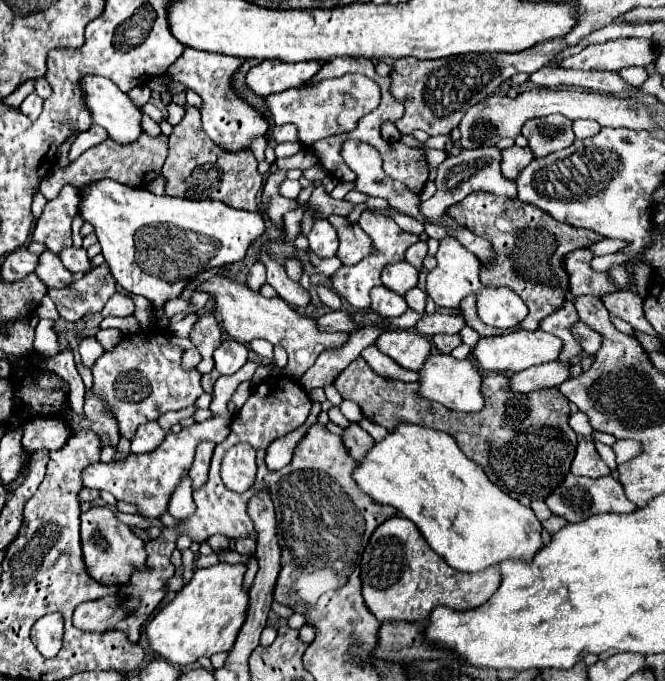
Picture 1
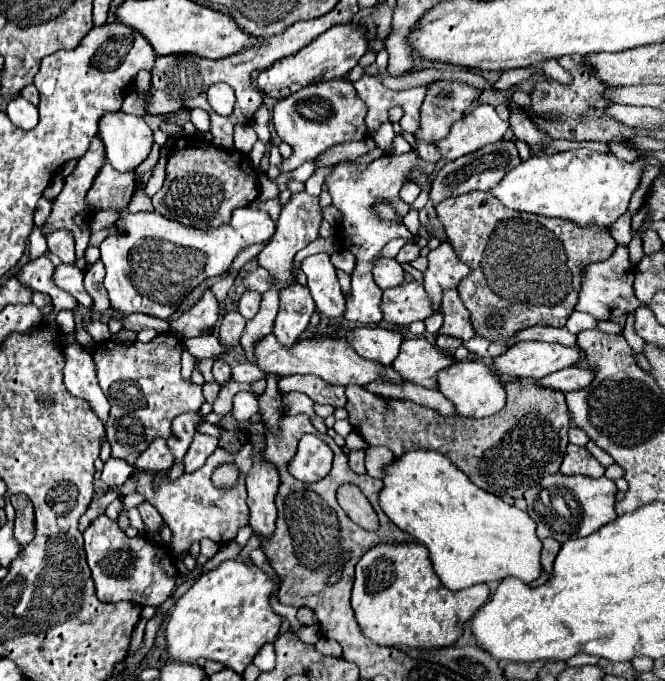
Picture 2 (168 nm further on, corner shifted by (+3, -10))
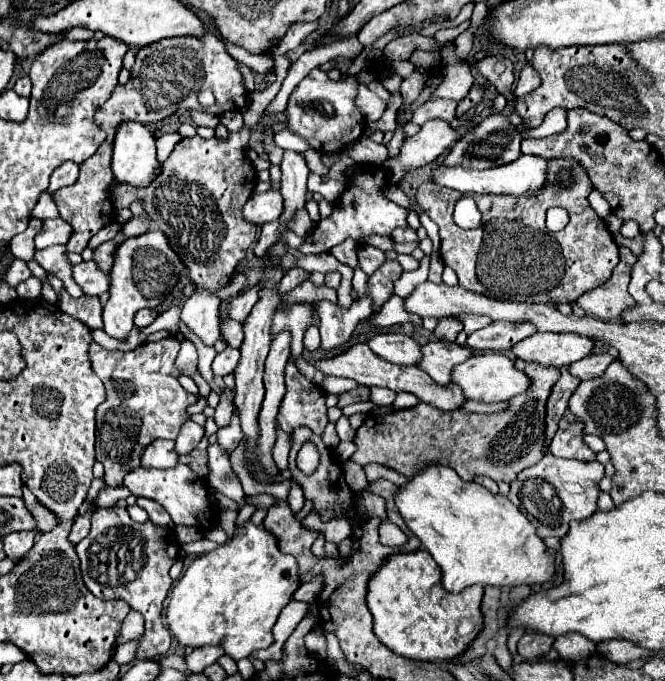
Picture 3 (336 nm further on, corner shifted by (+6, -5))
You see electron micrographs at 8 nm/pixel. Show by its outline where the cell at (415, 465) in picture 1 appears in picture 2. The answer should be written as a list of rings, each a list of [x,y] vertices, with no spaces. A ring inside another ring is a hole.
[[[404,451],[402,457],[384,467],[382,483],[384,487],[378,493],[382,511],[428,549],[444,587],[460,591],[476,583],[502,581],[508,575],[524,583],[540,577],[542,543],[530,515],[476,487],[440,451]]]

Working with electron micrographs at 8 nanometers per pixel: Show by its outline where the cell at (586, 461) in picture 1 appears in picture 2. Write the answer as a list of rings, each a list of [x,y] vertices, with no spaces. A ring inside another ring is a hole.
[[[568,445],[560,473],[562,475],[586,475],[590,479],[598,479],[600,475],[604,475],[604,467],[588,453],[586,447]]]

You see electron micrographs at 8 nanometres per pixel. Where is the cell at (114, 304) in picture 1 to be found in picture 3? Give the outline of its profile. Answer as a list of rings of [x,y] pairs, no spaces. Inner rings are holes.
[[[139,310],[137,314],[135,314],[135,326],[137,328],[145,328],[145,326],[149,326],[155,318],[157,318],[157,310]]]

